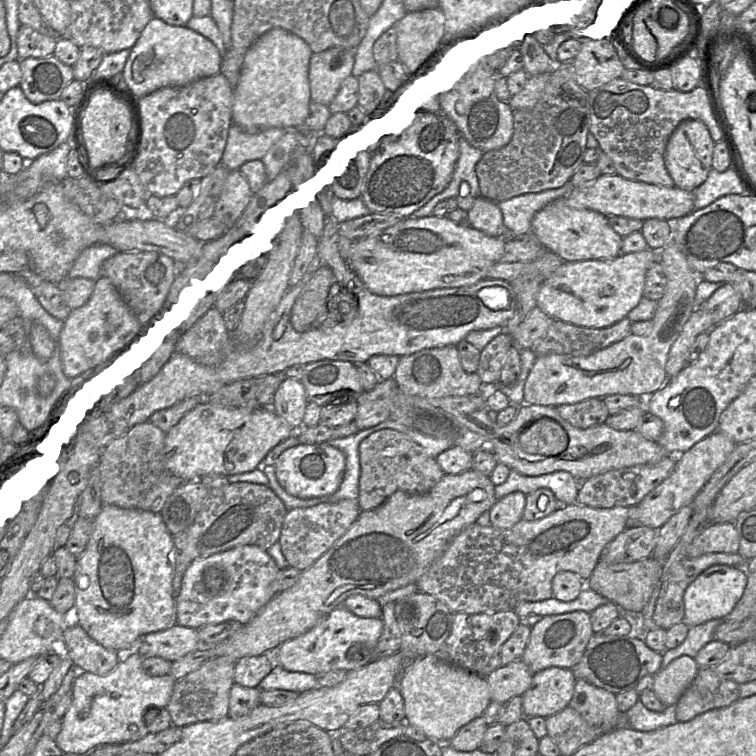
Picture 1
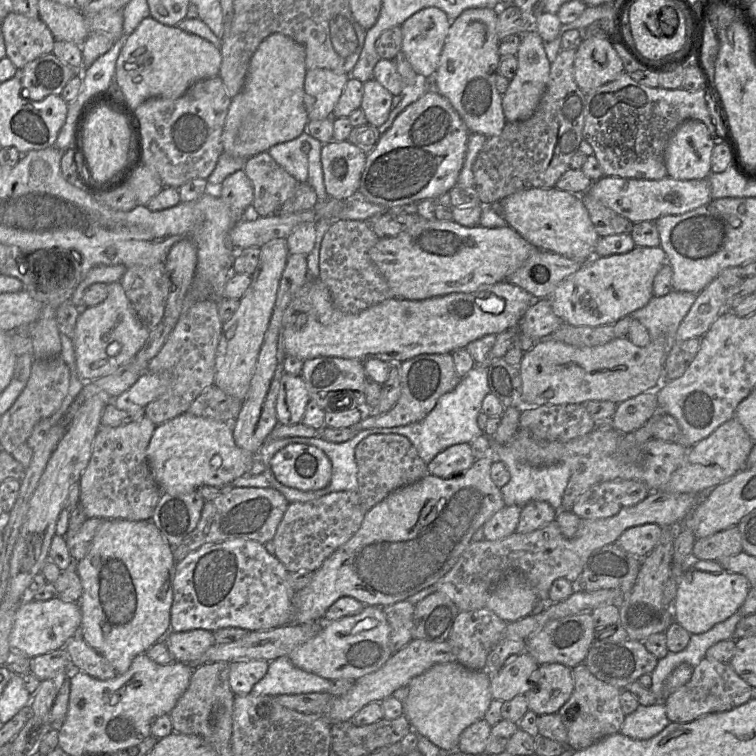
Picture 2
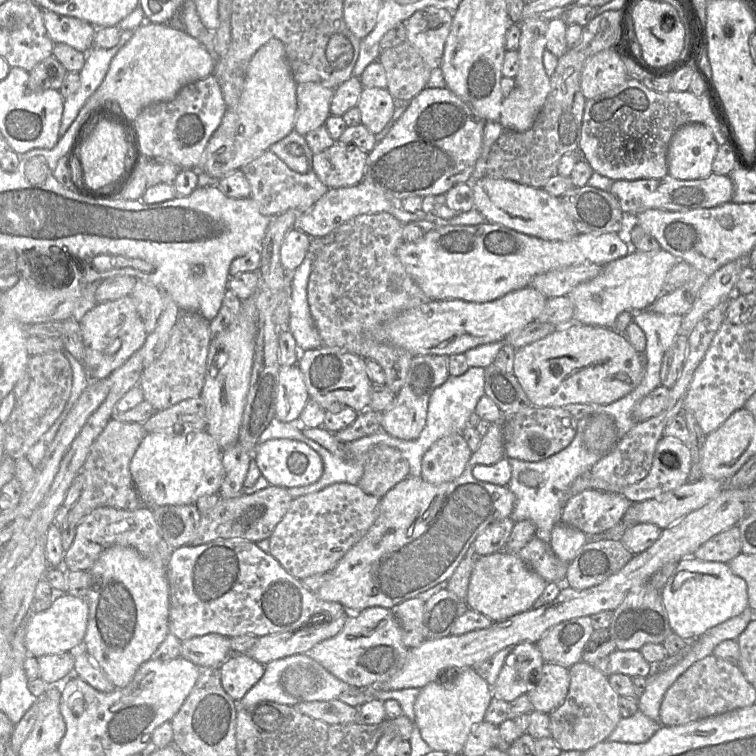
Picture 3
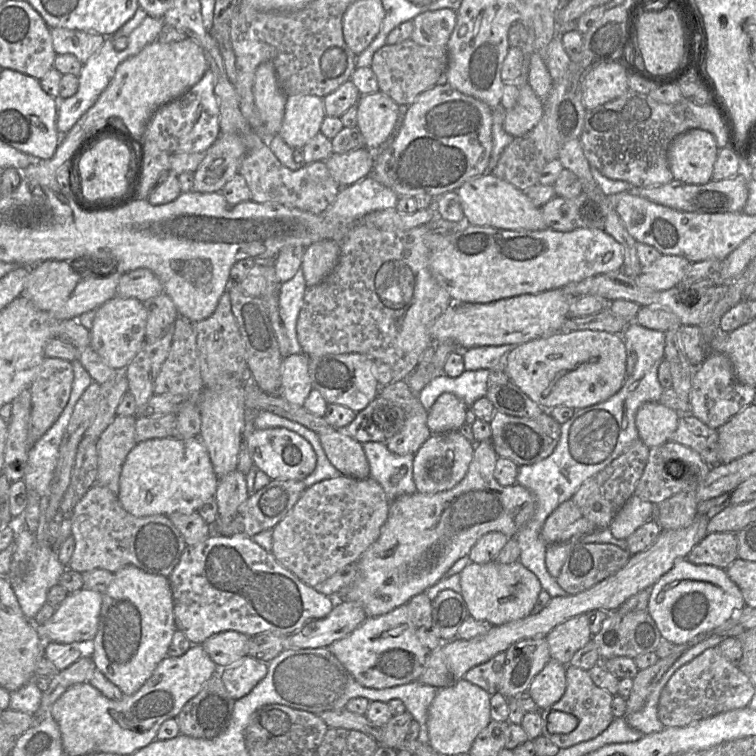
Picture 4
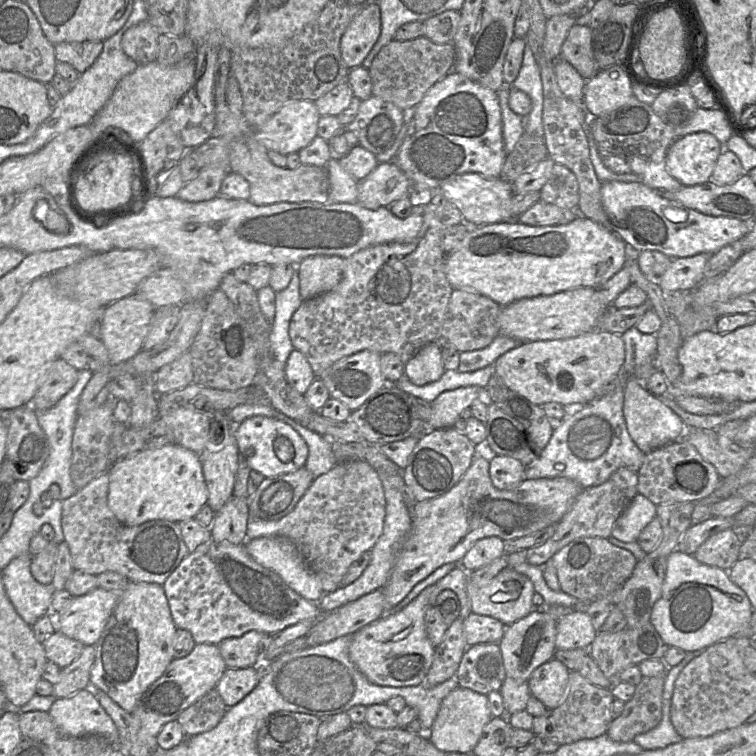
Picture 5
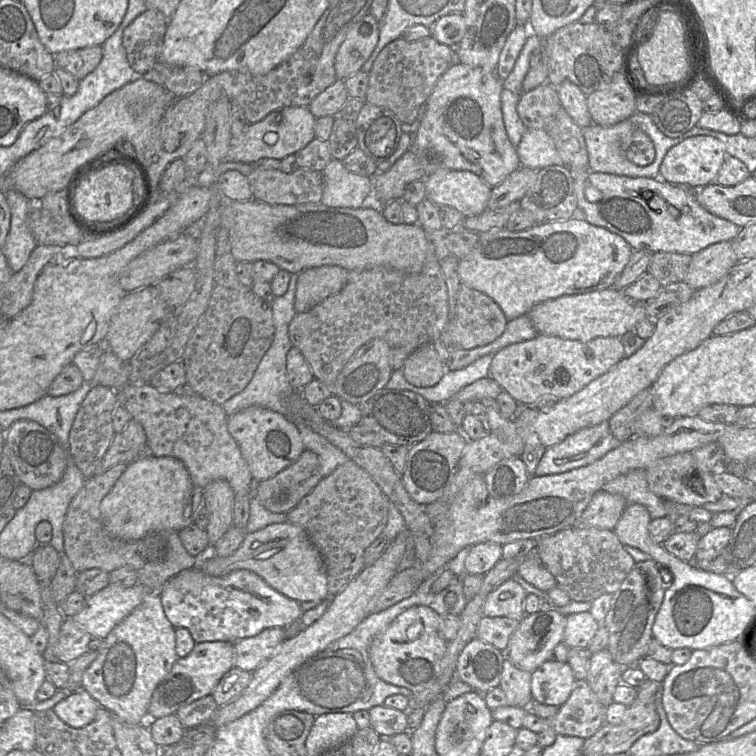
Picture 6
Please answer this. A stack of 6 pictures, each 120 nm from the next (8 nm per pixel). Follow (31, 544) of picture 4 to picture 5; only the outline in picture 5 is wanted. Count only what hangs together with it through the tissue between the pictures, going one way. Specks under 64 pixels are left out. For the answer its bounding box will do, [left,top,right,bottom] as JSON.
[1,552,56,626]

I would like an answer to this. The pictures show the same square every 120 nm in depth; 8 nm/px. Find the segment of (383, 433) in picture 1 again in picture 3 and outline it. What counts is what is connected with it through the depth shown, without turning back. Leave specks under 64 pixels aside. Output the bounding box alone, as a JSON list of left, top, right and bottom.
[357,444,409,498]

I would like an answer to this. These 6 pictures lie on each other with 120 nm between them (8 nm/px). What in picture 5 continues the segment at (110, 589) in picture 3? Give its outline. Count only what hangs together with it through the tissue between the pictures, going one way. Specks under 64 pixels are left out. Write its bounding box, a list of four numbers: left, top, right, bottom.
[90,582,177,713]

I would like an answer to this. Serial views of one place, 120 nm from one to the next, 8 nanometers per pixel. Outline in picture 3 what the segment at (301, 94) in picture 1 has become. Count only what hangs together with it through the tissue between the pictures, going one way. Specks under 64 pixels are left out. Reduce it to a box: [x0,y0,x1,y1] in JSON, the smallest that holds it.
[201,39,297,180]

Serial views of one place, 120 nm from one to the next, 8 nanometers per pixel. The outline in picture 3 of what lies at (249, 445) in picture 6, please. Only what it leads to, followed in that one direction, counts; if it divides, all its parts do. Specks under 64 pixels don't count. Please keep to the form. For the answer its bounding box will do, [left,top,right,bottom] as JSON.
[252,439,323,488]

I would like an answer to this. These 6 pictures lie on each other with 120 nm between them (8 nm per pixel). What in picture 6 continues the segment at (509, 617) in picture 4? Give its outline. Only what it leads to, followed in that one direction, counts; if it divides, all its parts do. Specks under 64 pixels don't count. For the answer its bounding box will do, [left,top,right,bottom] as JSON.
[483,577,527,620]

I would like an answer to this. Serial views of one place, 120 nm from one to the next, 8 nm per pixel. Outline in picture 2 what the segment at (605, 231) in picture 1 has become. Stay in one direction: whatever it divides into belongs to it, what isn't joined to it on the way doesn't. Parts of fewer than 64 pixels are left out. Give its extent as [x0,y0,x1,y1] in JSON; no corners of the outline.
[499,188,600,263]

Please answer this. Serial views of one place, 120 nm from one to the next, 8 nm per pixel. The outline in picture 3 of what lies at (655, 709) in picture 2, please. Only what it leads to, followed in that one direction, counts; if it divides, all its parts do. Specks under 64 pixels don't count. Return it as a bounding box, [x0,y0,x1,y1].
[605,710,660,744]

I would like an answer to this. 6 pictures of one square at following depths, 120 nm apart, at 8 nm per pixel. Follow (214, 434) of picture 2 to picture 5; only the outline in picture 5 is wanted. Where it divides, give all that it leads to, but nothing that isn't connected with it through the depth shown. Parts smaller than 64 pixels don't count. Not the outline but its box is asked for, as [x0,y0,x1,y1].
[108,444,208,526]

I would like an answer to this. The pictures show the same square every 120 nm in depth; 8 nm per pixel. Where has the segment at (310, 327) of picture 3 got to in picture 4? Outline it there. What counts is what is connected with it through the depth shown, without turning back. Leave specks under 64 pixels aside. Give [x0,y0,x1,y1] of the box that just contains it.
[278,268,306,355]

